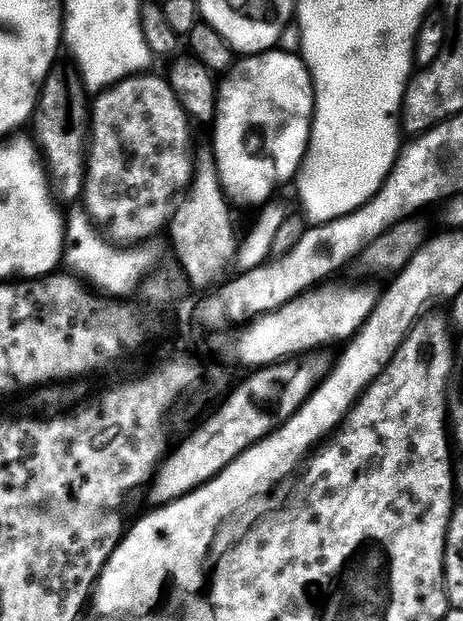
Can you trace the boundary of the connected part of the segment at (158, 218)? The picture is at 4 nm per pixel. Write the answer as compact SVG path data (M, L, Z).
M152 74L129 75L121 83L105 87L90 103L82 207L99 233L123 249L144 245L171 224L178 200L191 188L198 166L197 156L192 156L193 120L184 111L169 80Z

